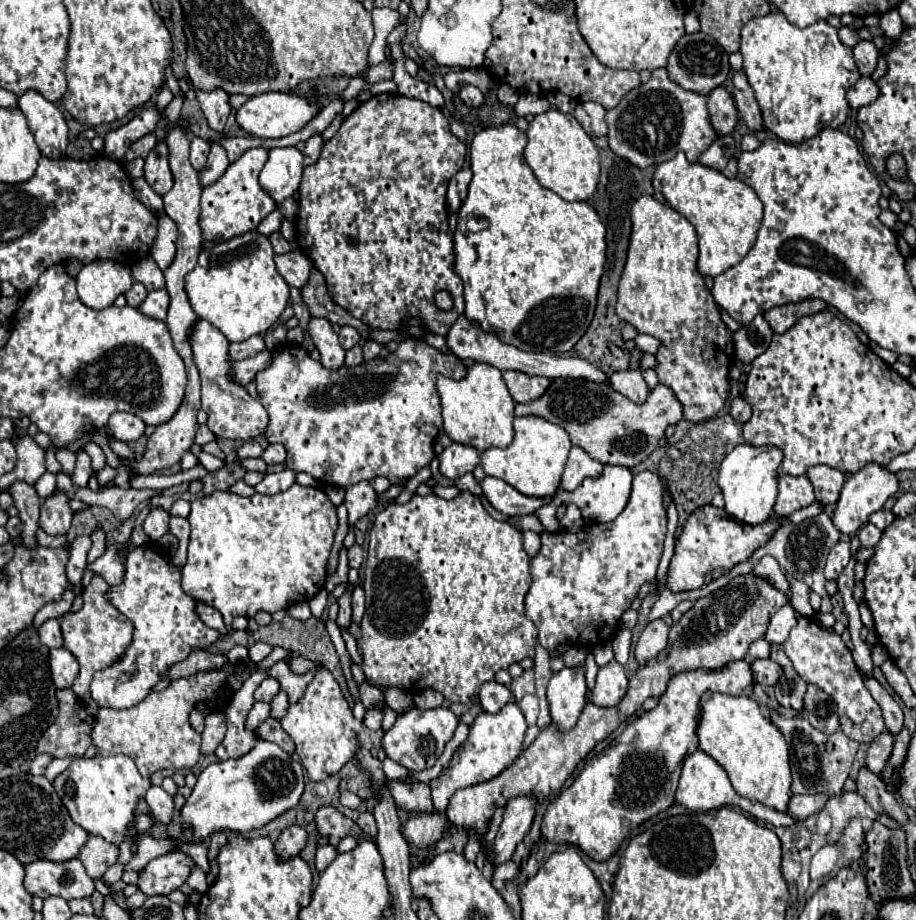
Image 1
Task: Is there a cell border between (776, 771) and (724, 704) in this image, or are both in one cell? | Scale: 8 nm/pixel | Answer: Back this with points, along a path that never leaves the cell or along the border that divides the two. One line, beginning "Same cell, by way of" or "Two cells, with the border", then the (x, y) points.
Same cell, by way of (771, 759), (737, 713)

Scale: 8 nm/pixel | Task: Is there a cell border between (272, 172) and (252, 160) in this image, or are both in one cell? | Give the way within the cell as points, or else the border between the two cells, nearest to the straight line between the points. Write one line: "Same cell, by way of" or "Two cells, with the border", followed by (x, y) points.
Two cells, with the border (269, 150), (269, 161), (265, 163), (259, 175), (259, 183), (279, 206)

